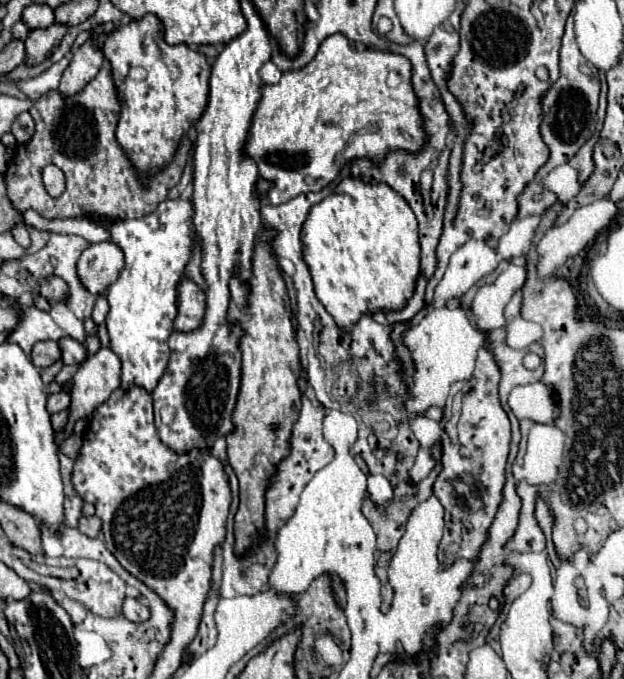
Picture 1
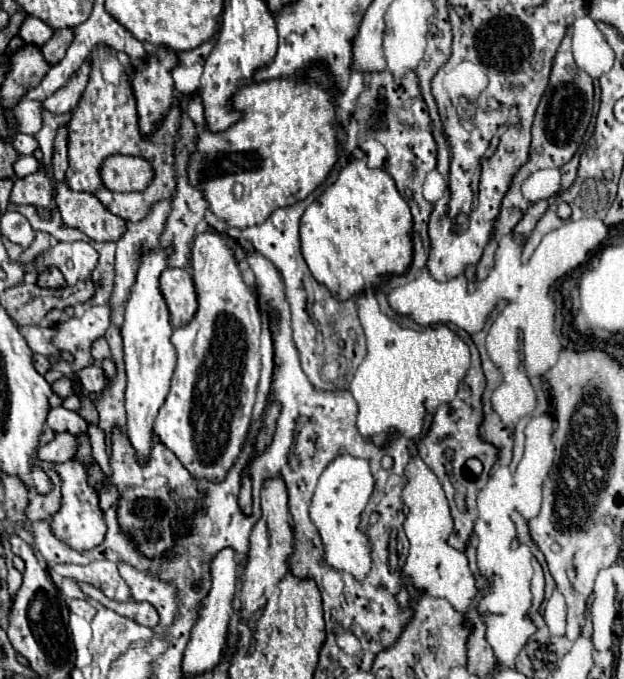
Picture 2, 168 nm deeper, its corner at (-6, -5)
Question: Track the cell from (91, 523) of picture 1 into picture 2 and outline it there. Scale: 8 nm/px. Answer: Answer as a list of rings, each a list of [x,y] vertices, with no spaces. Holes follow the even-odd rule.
[[[71,459],[71,461],[65,461],[65,463],[57,463],[55,469],[57,469],[57,473],[61,475],[61,481],[63,481],[63,485],[61,485],[63,505],[61,505],[61,511],[51,519],[53,533],[77,551],[97,547],[103,541],[107,527],[105,527],[105,521],[103,521],[103,513],[99,509],[99,497],[97,497],[95,489],[87,483],[85,467],[81,463],[77,463],[75,459]]]

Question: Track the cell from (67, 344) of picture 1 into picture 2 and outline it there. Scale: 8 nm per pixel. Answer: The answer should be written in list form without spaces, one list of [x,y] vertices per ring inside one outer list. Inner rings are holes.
[[[91,363],[89,367],[83,367],[81,371],[77,371],[77,377],[87,393],[99,393],[105,387],[103,369],[97,363]]]

